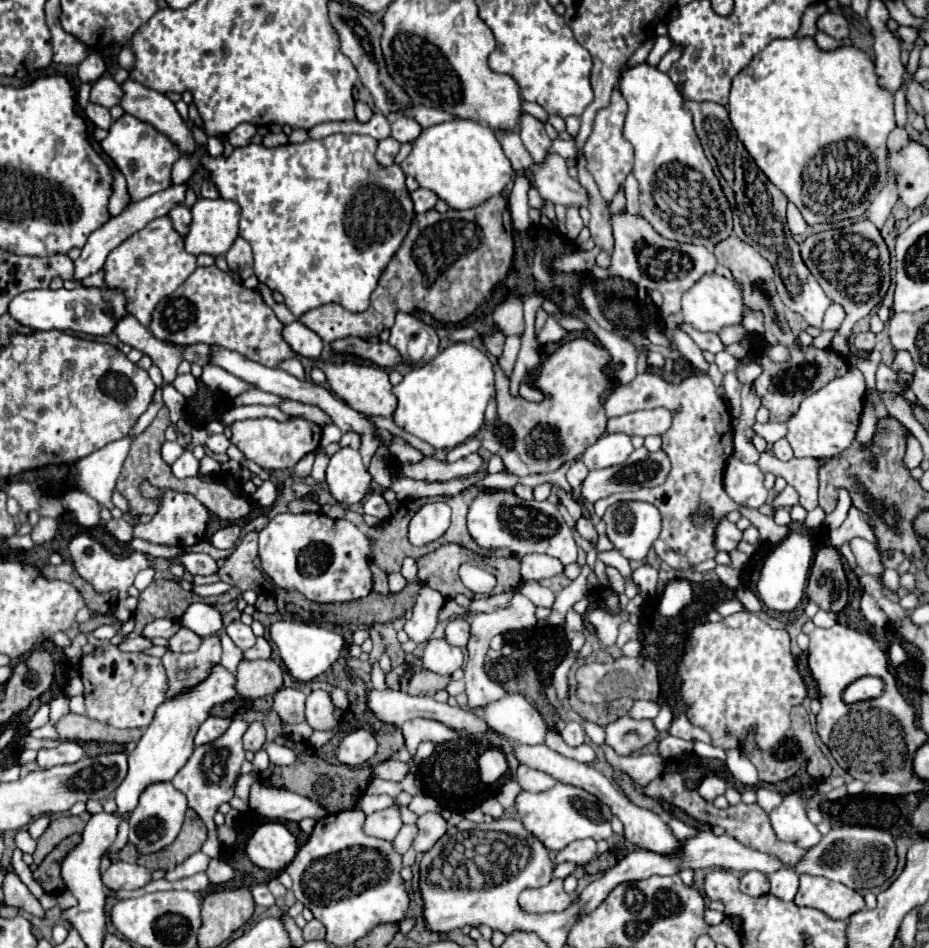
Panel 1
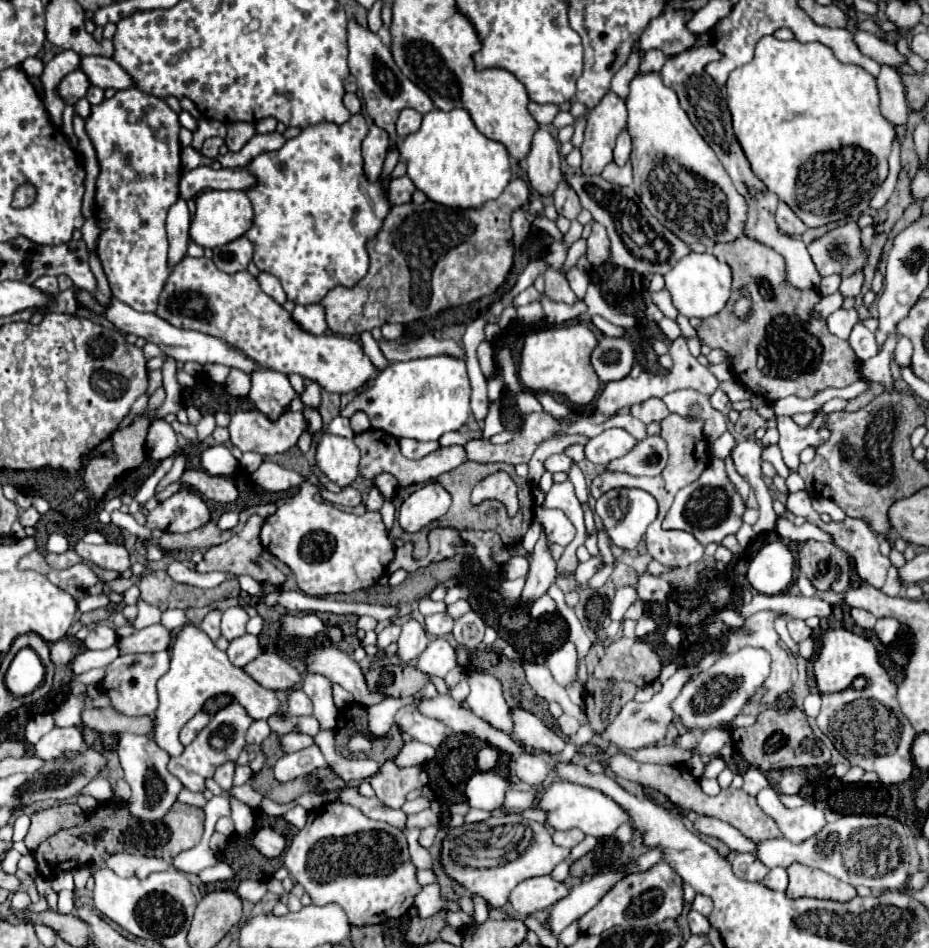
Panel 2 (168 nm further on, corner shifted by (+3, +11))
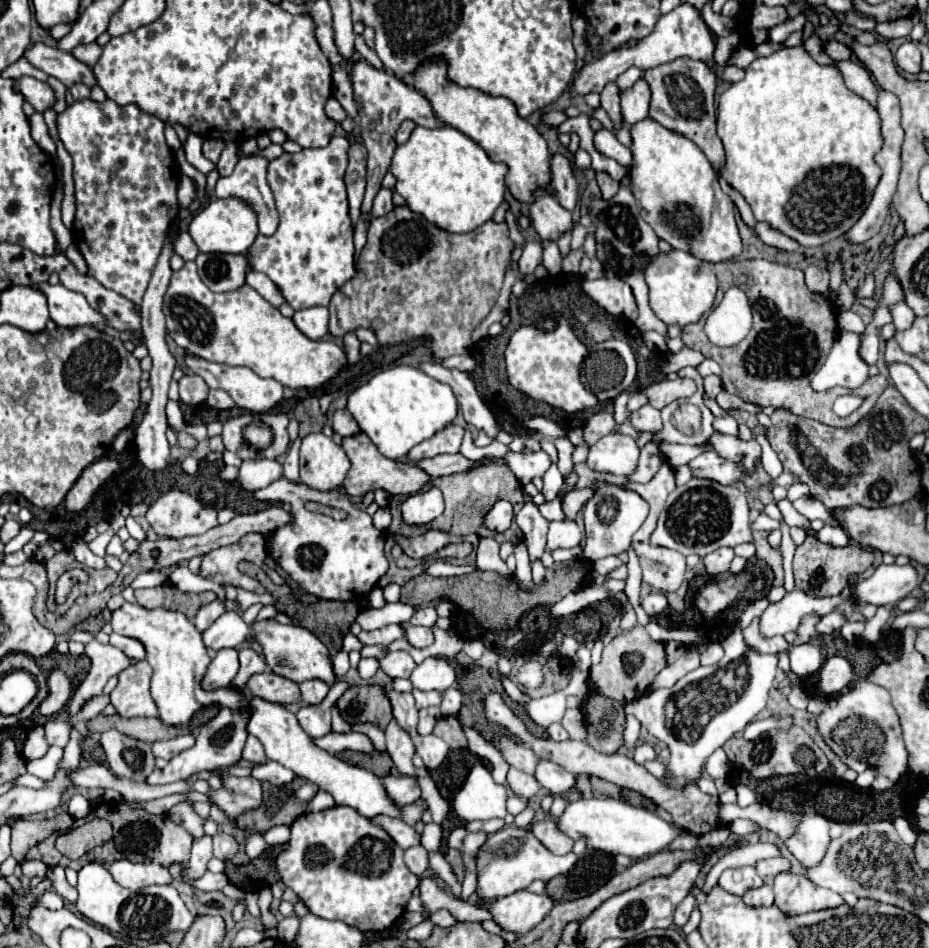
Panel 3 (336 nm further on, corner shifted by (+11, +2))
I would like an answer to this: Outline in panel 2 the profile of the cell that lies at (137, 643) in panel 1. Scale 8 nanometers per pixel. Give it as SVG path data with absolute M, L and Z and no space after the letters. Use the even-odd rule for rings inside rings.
M94 625L88 633L88 637L84 639L84 647L86 649L108 649L118 641L118 635L112 627L108 625Z

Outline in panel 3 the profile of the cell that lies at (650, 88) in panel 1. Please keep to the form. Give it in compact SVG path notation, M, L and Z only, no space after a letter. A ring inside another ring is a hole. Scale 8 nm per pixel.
M650 118L636 122L630 126L632 132L632 192L640 204L642 218L652 226L658 238L666 240L672 248L690 252L692 256L704 260L704 262L724 262L732 260L742 252L742 242L738 234L738 226L734 220L734 202L722 192L718 184L718 176L704 156L704 152L694 144L688 142L688 138L680 134L672 134L670 130L664 130L658 122L652 122Z

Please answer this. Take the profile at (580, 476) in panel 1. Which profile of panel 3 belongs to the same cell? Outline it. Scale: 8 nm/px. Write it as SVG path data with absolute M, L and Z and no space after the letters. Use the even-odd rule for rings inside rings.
M508 450L502 456L502 460L506 462L506 466L516 474L516 478L522 484L528 484L534 476L542 476L544 470L548 470L548 466L552 464L550 456L542 450L528 452L528 454L516 454L516 452Z

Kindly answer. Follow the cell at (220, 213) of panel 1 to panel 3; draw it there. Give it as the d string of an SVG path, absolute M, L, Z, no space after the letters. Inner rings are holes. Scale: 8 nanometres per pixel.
M240 198L210 200L206 208L194 214L190 222L190 236L200 248L200 252L222 252L222 254L242 254L246 256L250 246L258 236L258 214L256 210Z

